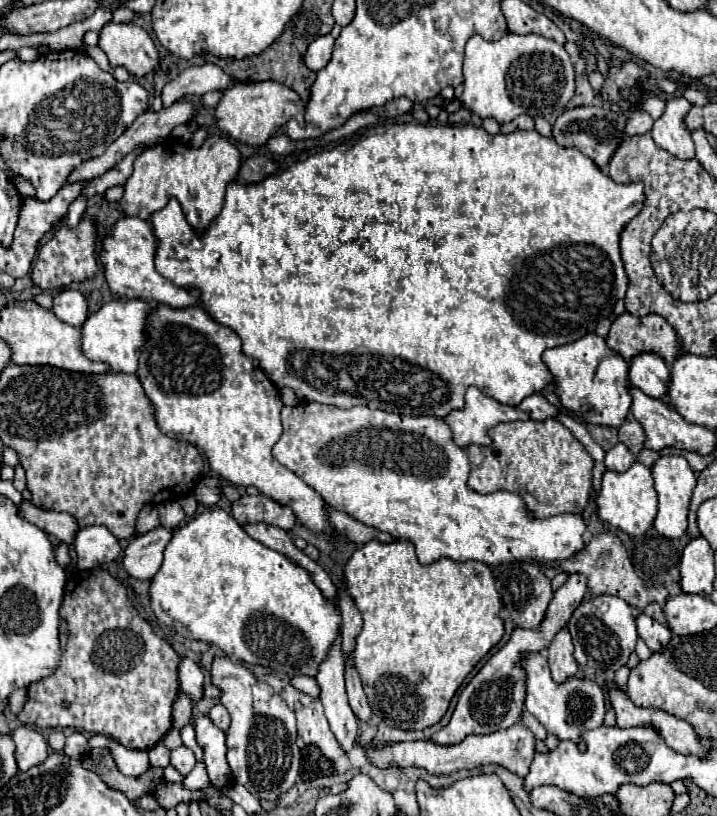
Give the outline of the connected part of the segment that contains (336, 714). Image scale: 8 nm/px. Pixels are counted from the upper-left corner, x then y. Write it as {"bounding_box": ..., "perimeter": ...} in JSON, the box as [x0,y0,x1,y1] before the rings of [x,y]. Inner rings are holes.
{"bounding_box":[316,636,358,754],"perimeter":[[[340,636],[330,648],[330,658],[326,658],[326,662],[318,668],[316,680],[330,730],[334,732],[340,748],[348,754],[356,740],[358,718],[354,716],[344,690],[344,654],[340,650]]]}

